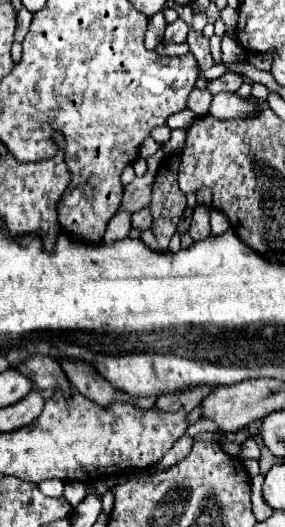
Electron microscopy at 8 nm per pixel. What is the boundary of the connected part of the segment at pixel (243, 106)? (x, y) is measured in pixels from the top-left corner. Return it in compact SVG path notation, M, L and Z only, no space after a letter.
M221 92L217 93L211 101L211 107L207 111L209 117L217 117L221 121L225 119L233 119L233 117L248 117L255 115L255 111L259 109L255 103L255 97L243 99L237 97L235 93Z

